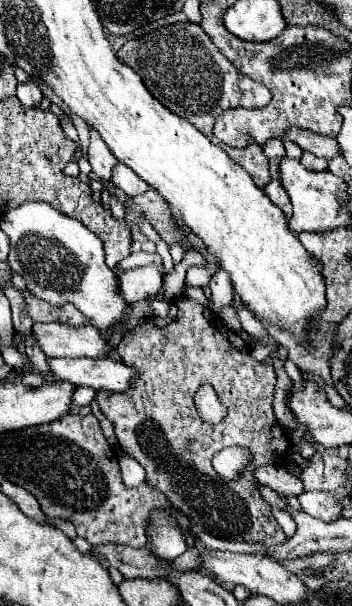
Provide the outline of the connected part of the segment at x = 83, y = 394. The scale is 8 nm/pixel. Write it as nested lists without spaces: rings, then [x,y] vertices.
[[[77,388],[77,392],[73,394],[73,406],[71,406],[71,412],[77,412],[81,406],[85,404],[91,404],[93,398],[97,396],[97,390],[95,388]]]

